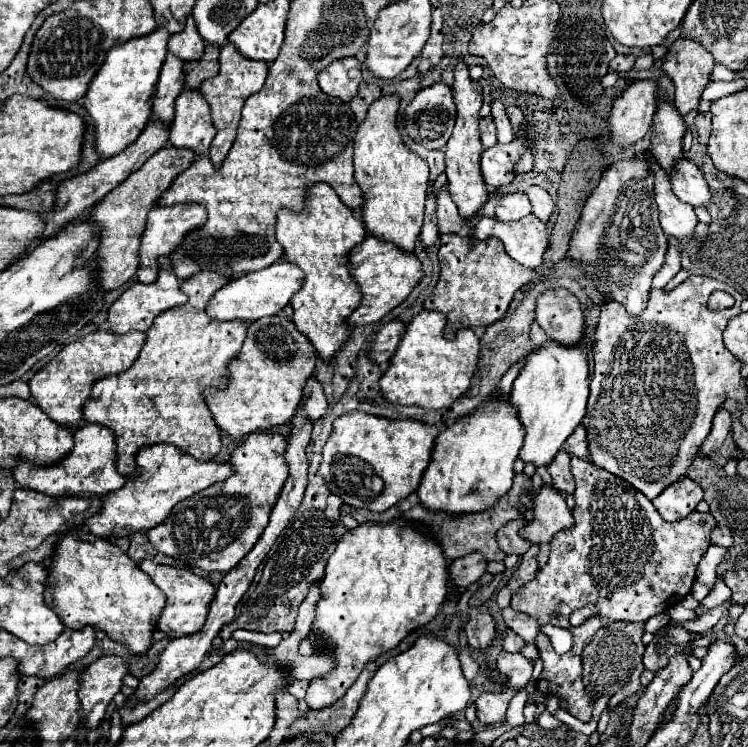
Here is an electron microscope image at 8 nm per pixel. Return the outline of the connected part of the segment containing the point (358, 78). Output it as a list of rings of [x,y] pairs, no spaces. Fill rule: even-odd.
[[[344,58],[320,72],[320,88],[324,94],[350,102],[358,94],[362,82],[362,64],[356,58]]]

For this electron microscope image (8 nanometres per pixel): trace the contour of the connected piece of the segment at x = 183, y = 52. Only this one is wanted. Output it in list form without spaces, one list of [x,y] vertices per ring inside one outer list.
[[[188,16],[186,28],[180,34],[172,34],[168,40],[168,50],[186,62],[200,60],[200,56],[204,54],[204,46],[206,46],[206,42],[198,34],[196,22],[192,16]]]

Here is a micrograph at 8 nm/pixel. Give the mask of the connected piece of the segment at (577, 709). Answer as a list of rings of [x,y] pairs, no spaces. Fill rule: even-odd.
[[[572,456],[572,474],[576,480],[576,506],[572,510],[576,524],[550,542],[548,564],[538,568],[536,576],[512,594],[510,606],[536,618],[538,624],[570,630],[574,646],[568,654],[556,654],[550,638],[538,632],[536,646],[544,668],[536,680],[536,688],[546,696],[556,696],[560,702],[566,702],[566,706],[560,708],[574,718],[590,722],[594,704],[582,682],[580,656],[584,646],[594,638],[598,628],[610,622],[646,622],[650,616],[668,610],[688,596],[696,578],[696,566],[708,548],[708,536],[716,520],[710,512],[692,512],[678,522],[666,522],[642,492],[636,492],[626,480],[612,476],[584,458]],[[586,604],[596,604],[600,614],[572,628],[568,624],[570,612]]]

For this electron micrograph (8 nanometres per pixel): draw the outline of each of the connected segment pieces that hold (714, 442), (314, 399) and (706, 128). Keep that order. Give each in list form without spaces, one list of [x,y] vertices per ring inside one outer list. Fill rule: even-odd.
[[[720,408],[720,410],[716,412],[716,416],[714,416],[712,430],[710,430],[708,438],[706,438],[704,444],[702,444],[702,452],[708,452],[708,454],[710,454],[710,452],[718,450],[718,448],[722,446],[724,438],[726,438],[728,432],[730,432],[730,424],[732,424],[732,414],[730,414],[728,410]]]
[[[312,376],[308,386],[304,386],[304,396],[302,396],[298,410],[306,410],[310,420],[318,420],[326,414],[326,396],[324,396],[322,384],[316,380],[316,376]]]
[[[700,112],[696,116],[696,132],[698,132],[698,142],[706,144],[708,136],[712,130],[712,114],[710,112]]]

